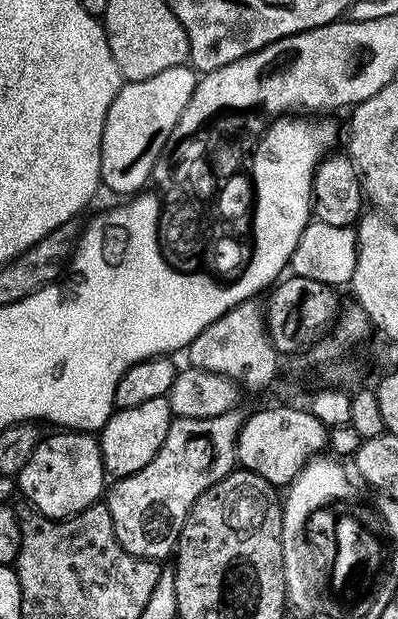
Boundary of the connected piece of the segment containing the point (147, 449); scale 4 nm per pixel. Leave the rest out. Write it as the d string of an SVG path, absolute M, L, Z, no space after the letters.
M153 397L153 401L133 405L133 409L115 409L97 435L104 472L111 477L122 477L145 469L145 465L157 457L157 449L161 449L165 433L169 433L172 418L166 397Z

